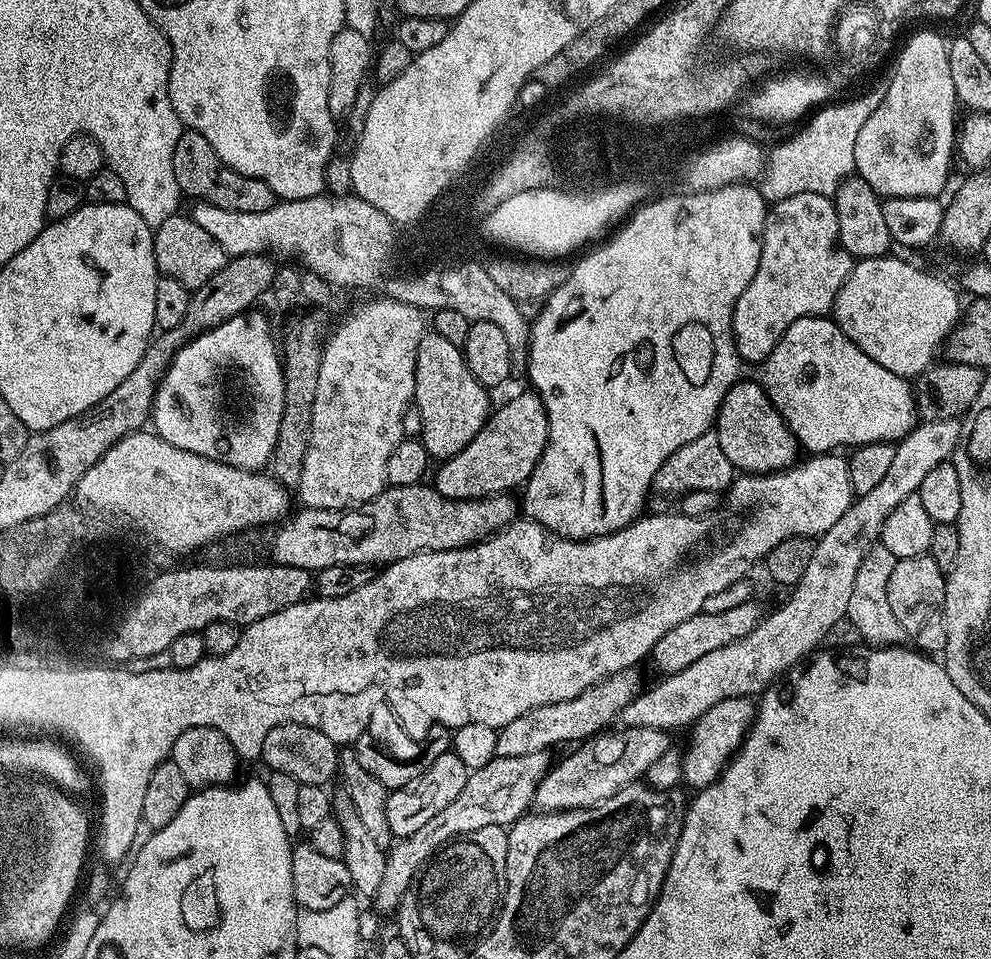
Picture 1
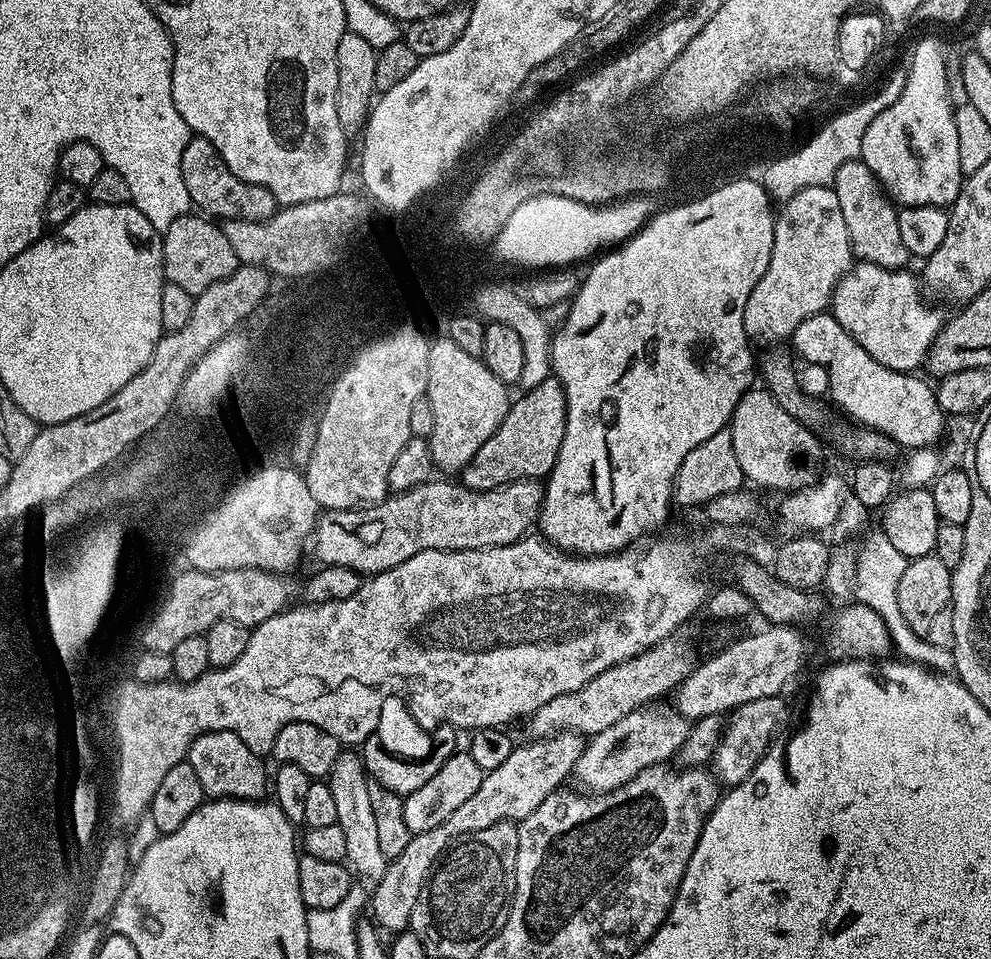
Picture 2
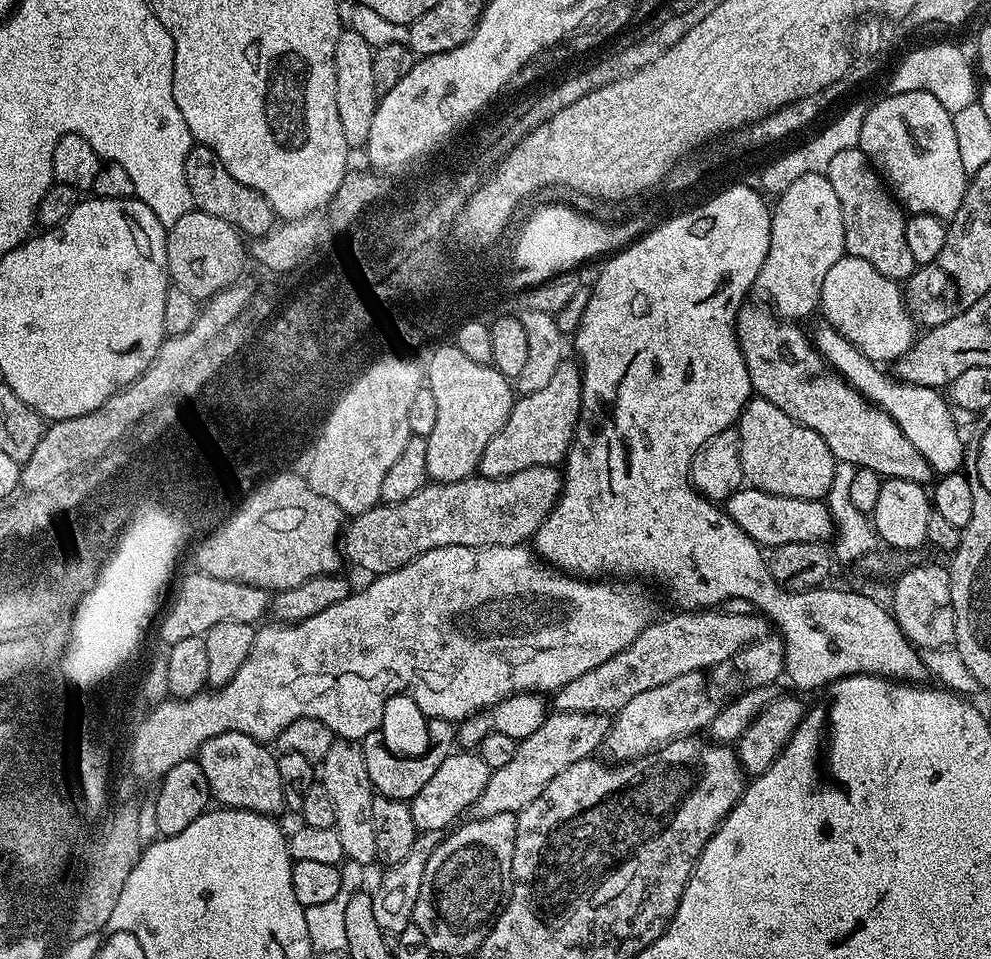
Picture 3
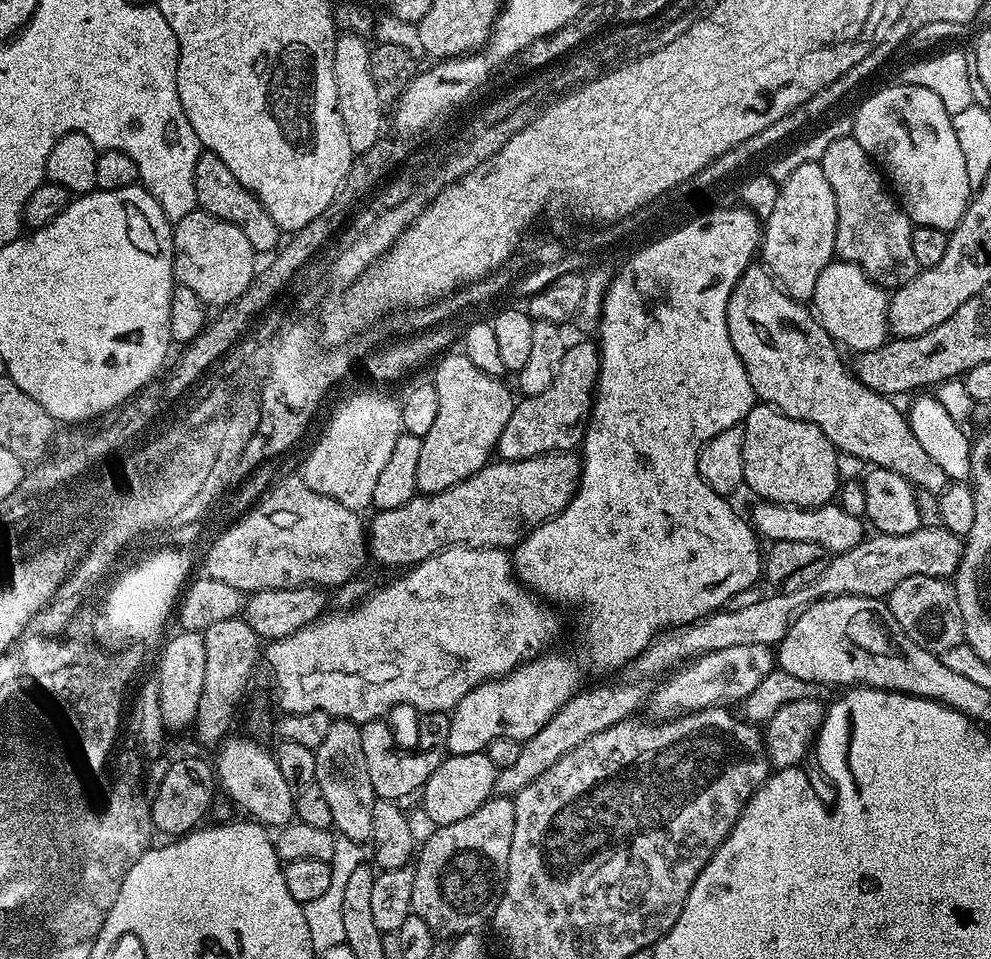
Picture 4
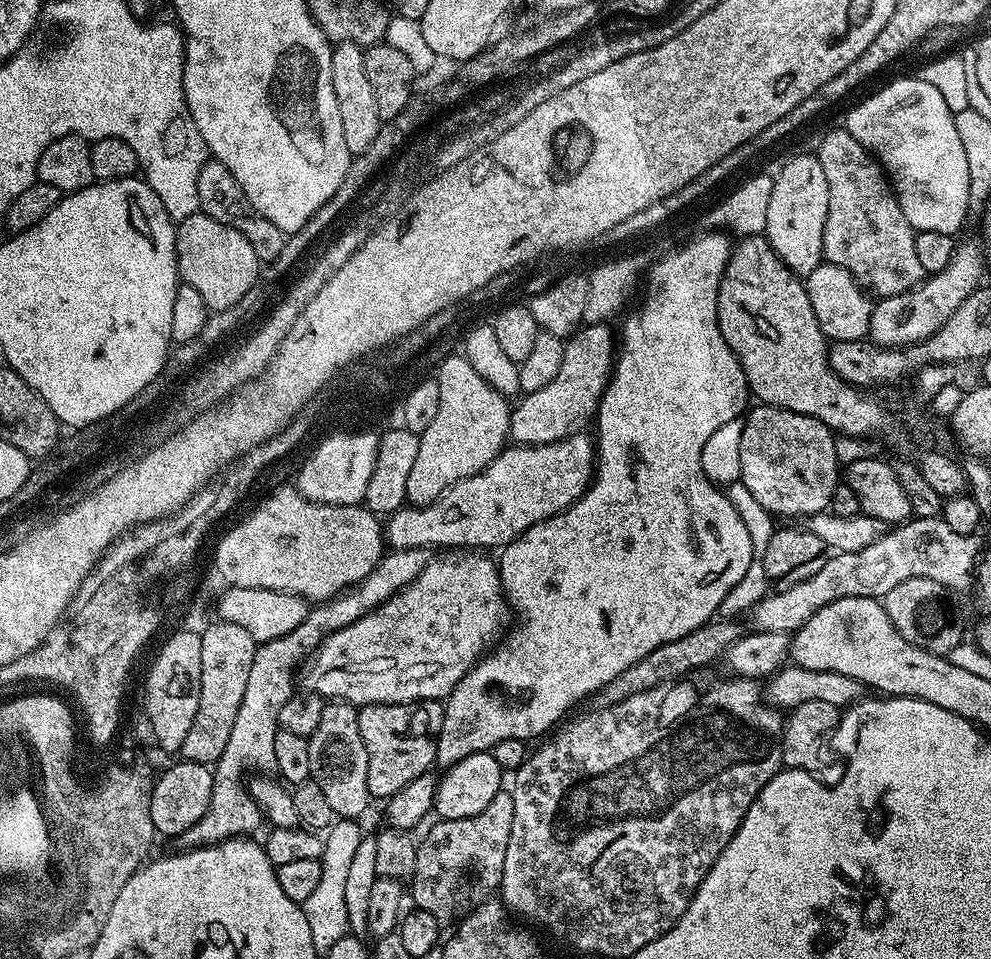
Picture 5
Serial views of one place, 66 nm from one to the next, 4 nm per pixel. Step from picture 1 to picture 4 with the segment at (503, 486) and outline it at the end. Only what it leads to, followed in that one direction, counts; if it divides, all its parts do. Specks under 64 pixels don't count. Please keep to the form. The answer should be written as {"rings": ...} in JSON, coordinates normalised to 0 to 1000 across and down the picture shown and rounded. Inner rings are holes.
{"rings":[[[585,352],[580,356],[580,358],[575,359],[570,362],[569,372],[567,377],[563,382],[563,386],[559,390],[559,394],[555,398],[555,403],[551,403],[551,407],[547,407],[547,411],[539,411],[538,413],[530,413],[528,416],[522,420],[521,425],[515,432],[515,440],[511,440],[511,448],[507,448],[507,453],[503,457],[501,462],[499,474],[504,477],[506,481],[508,480],[530,480],[531,478],[539,478],[540,475],[550,475],[552,471],[575,471],[586,466],[587,460],[589,458],[590,445],[597,433],[597,418],[599,416],[599,410],[601,407],[601,396],[605,393],[605,364],[600,358],[597,359],[596,353]]]}

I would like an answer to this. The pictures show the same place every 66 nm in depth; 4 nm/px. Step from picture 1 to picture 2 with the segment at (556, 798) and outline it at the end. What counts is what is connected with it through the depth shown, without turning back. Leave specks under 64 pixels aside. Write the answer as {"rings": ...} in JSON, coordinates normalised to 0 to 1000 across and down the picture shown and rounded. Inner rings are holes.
{"rings":[[[651,736],[637,741],[590,775],[579,806],[580,812],[583,811],[590,823],[603,828],[624,823],[641,811],[648,802],[673,796],[683,787],[695,766],[696,753],[679,739],[662,737]]]}

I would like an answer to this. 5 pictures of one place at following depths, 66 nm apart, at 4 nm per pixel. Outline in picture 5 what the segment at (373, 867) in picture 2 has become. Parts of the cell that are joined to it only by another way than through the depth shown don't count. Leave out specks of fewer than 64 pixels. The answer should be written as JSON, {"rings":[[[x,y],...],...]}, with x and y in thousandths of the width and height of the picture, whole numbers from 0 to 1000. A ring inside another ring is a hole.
{"rings":[[[346,732],[328,733],[325,740],[325,749],[321,752],[321,761],[311,769],[313,778],[313,811],[321,815],[321,820],[333,836],[333,845],[343,853],[363,853],[363,850],[371,843],[373,831],[369,820],[369,778],[365,774],[365,761],[361,757],[363,743],[360,735],[348,734]]]}

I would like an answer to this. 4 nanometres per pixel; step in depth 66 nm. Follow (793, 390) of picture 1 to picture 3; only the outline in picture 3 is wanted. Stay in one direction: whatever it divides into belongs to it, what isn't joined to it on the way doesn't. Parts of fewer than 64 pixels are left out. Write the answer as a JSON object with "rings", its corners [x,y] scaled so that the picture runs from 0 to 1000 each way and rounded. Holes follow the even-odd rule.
{"rings":[[[835,336],[827,338],[819,344],[819,356],[835,381],[885,425],[898,432],[946,495],[968,491],[975,480],[975,463],[971,461],[970,447],[963,440],[960,422],[954,412],[948,406],[922,403],[900,392],[894,393],[883,376],[874,373],[856,353],[850,352],[850,348],[846,348]]]}

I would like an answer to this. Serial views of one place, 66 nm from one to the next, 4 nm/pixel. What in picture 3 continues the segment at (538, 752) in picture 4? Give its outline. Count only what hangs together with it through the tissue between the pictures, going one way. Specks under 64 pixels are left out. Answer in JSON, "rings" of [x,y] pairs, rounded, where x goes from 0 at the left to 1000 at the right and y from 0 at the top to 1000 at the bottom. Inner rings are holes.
{"rings":[[[558,741],[556,745],[550,746],[547,757],[543,757],[543,761],[539,761],[539,765],[535,765],[530,772],[522,775],[521,785],[517,794],[506,801],[495,802],[490,815],[490,824],[486,824],[486,828],[482,828],[480,837],[474,844],[475,850],[483,853],[486,851],[497,851],[498,849],[509,849],[511,847],[523,848],[527,846],[535,836],[539,836],[539,832],[543,832],[543,828],[547,828],[547,824],[551,824],[555,811],[567,807],[567,803],[571,803],[571,799],[575,799],[579,795],[594,791],[600,785],[597,783],[601,779],[604,781],[610,775],[610,767],[614,764],[615,756],[615,748],[607,742]]]}

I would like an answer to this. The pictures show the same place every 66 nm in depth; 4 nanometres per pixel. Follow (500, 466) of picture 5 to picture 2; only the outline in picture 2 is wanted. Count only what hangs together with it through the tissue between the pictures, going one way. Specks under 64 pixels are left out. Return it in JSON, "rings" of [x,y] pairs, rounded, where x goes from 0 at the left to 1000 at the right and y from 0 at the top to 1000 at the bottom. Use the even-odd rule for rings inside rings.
{"rings":[[[437,498],[409,513],[401,513],[383,522],[382,526],[350,532],[331,532],[319,543],[319,580],[324,589],[349,590],[364,599],[388,596],[398,590],[406,590],[410,582],[426,578],[430,574],[461,576],[462,574],[482,574],[511,569],[534,558],[533,551],[542,545],[545,528],[549,525],[548,508],[541,501],[520,501],[498,511],[479,513],[467,504],[455,505],[455,499]]]}

